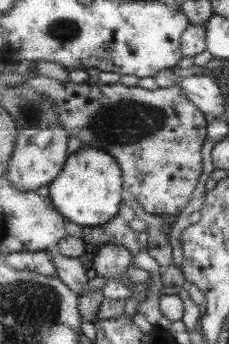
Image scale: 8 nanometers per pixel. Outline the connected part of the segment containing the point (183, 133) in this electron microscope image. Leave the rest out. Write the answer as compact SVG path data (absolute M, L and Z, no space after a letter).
M30 73L28 82L24 82L24 84L16 84L16 86L17 85L29 85L35 90L38 90L42 95L45 95L48 99L55 101L59 118L62 120L64 127L70 132L70 136L77 136L81 139L82 144L93 145L94 147L99 147L110 152L111 156L118 161L119 166L121 166L121 169L123 170L125 193L132 195L147 213L153 215L172 214L177 217L178 214L181 214L181 212L185 210L185 206L189 204L191 194L195 192L195 188L197 188L197 184L199 184L199 178L201 178L201 174L203 174L203 144L205 144L205 138L208 139L207 124L209 124L209 122L207 122L206 114L202 110L199 110L199 107L194 103L194 101L187 98L187 95L183 92L183 89L179 84L169 88L158 87L157 90L147 90L140 86L128 87L120 82L111 85L97 83L96 85L90 86L86 82L75 83L68 80L66 83L63 83L62 81L45 75L38 76Z

